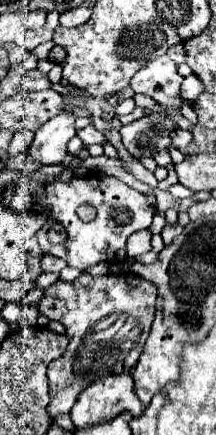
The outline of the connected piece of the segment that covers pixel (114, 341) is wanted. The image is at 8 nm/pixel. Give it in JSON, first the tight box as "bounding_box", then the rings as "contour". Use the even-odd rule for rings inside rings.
{"bounding_box":[39,273,157,417],"contour":[[[81,273],[75,281],[57,281],[45,289],[45,297],[39,301],[39,311],[49,319],[65,325],[69,347],[63,357],[49,363],[49,413],[57,417],[69,413],[77,395],[87,383],[115,373],[129,373],[143,351],[151,323],[155,319],[157,287],[139,275],[101,275],[91,277]],[[109,315],[117,315],[117,321],[109,329],[95,329],[95,325]]]}

